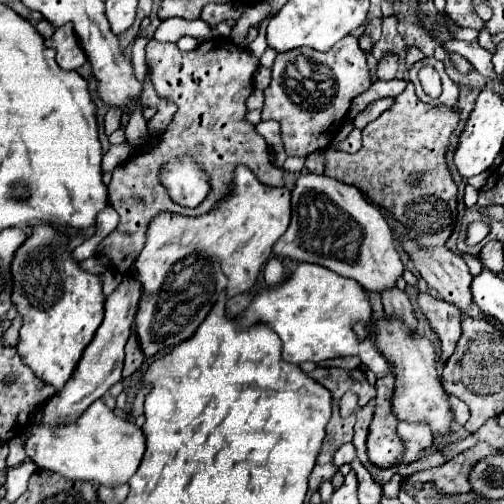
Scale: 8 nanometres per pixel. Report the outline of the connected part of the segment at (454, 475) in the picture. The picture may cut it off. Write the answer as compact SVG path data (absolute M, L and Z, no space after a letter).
M477 443L475 447L463 451L461 455L447 461L445 465L431 469L433 481L445 493L469 493L467 471L473 467L473 463L477 463L479 459L483 459L489 453L495 453L495 449L489 447L487 443Z

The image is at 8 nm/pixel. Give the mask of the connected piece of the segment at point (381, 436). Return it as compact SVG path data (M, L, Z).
M391 375L377 379L377 407L367 435L367 455L375 467L393 467L405 453L405 443L397 435L397 417L393 413L393 385Z

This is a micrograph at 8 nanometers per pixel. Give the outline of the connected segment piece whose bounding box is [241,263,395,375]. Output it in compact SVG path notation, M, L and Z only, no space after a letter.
M301 263L289 281L271 291L259 293L255 301L243 313L243 327L249 327L255 321L267 323L281 339L281 357L289 363L313 361L321 363L333 357L357 355L373 373L391 373L395 367L385 359L385 355L375 345L375 335L369 333L365 339L357 339L355 323L371 327L373 307L367 289L355 279L343 277L327 267L317 264Z

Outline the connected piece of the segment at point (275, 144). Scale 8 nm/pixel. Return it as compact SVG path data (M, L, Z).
M261 121L259 123L259 133L263 137L267 137L267 143L269 143L269 147L275 153L275 165L281 167L283 161L287 159L287 155L285 155L283 143L281 143L281 127L279 127L279 123L275 123L275 121Z

